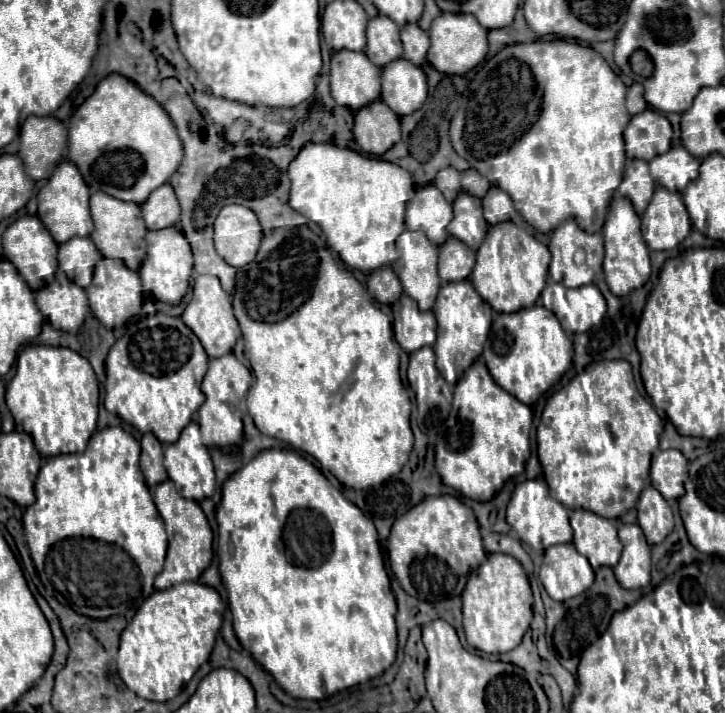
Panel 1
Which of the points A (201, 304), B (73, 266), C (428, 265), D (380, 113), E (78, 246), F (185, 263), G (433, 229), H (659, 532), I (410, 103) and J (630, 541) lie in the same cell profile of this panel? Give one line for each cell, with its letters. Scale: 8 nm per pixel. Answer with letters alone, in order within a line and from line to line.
A
B E
C
D
F
G
H
I
J

